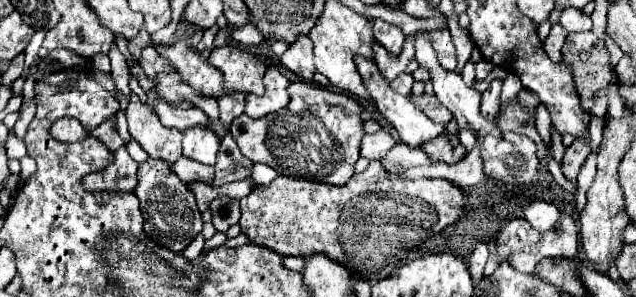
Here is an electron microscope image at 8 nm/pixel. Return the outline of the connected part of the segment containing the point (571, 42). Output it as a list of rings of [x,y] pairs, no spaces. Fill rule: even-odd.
[[[569,33],[563,45],[563,61],[573,65],[575,89],[581,97],[581,107],[591,111],[595,105],[595,93],[609,89],[613,79],[607,45],[595,33]],[[581,51],[589,53],[587,61],[581,61]]]

